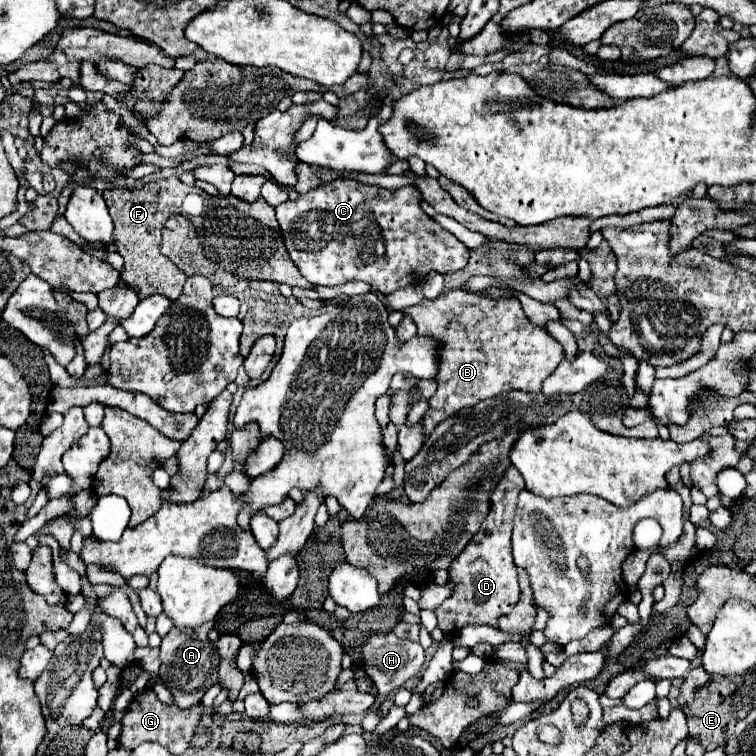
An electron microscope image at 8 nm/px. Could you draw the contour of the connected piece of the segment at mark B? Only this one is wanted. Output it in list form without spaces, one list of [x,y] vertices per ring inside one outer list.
[[[451,290],[447,294],[441,294],[435,300],[423,298],[417,306],[409,306],[403,312],[413,316],[413,322],[417,324],[417,330],[419,330],[417,334],[433,336],[443,342],[443,350],[439,354],[439,374],[435,378],[437,392],[431,396],[431,402],[429,402],[431,408],[425,414],[423,422],[415,424],[413,428],[399,430],[399,448],[405,460],[411,460],[419,452],[423,444],[423,436],[429,436],[441,420],[451,418],[457,410],[475,406],[479,400],[499,396],[501,392],[507,392],[507,390],[541,392],[543,380],[555,372],[555,366],[559,366],[561,360],[565,360],[563,346],[559,346],[559,342],[555,342],[555,338],[551,338],[545,328],[533,324],[525,316],[517,298],[489,298],[485,292],[471,294],[463,290]]]

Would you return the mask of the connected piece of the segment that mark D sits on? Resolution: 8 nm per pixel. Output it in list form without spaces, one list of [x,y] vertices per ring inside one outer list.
[[[509,466],[495,490],[489,494],[491,508],[475,538],[465,546],[449,568],[449,578],[455,584],[453,594],[435,610],[443,632],[457,632],[467,624],[497,626],[497,618],[509,614],[519,600],[518,573],[511,562],[511,522],[517,506],[517,494],[525,488],[521,474]]]

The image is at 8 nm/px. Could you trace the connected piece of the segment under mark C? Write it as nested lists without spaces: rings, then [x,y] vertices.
[[[347,178],[317,186],[307,194],[301,194],[297,200],[279,204],[275,210],[289,258],[311,284],[341,286],[351,280],[363,280],[379,292],[389,294],[425,278],[429,272],[447,274],[461,270],[469,260],[469,248],[427,216],[421,208],[421,200],[423,198],[415,186],[385,190]]]

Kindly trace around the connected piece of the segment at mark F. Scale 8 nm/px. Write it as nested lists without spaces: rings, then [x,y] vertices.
[[[169,176],[156,182],[145,184],[145,188],[111,188],[105,190],[105,202],[115,222],[113,238],[117,252],[125,260],[125,268],[121,272],[121,280],[129,286],[139,288],[139,298],[147,298],[151,294],[163,294],[167,298],[177,298],[185,284],[185,274],[159,252],[161,244],[161,228],[165,226],[167,218],[173,214],[187,214],[183,208],[183,200],[197,192],[193,186],[187,188],[179,180],[179,176]]]

